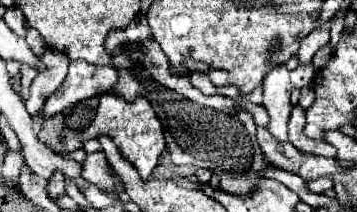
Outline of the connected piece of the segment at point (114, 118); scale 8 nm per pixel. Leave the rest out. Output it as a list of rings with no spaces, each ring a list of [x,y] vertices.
[[[113,89],[83,99],[77,105],[67,107],[65,111],[49,117],[41,127],[39,141],[49,145],[57,153],[67,153],[67,151],[81,149],[87,139],[97,139],[99,135],[109,135],[115,141],[121,155],[137,167],[141,179],[147,179],[151,175],[153,167],[159,161],[159,155],[165,149],[163,127],[157,115],[153,113],[149,101],[145,101],[145,97],[137,97],[137,101],[125,101],[123,97],[117,97]]]

